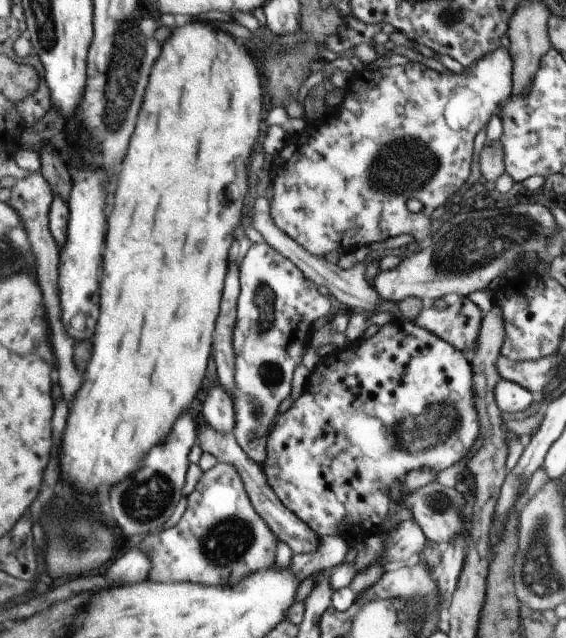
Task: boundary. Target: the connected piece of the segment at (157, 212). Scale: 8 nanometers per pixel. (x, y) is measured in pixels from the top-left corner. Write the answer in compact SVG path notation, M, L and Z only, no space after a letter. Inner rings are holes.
M190 21L184 27L176 27L172 37L164 43L162 57L154 65L150 77L150 89L146 89L146 101L138 117L138 133L130 145L130 157L118 179L118 189L114 197L114 213L110 215L110 237L106 239L106 259L104 259L104 279L102 279L102 325L98 325L98 337L94 339L94 357L86 371L86 383L78 393L78 401L68 419L68 431L64 435L62 479L74 487L84 487L88 491L98 491L104 483L114 485L124 481L128 475L138 471L142 457L158 443L162 443L168 431L174 427L176 419L183 416L192 401L196 399L202 381L208 371L216 319L220 315L220 303L224 295L224 279L228 275L228 255L234 243L234 231L242 225L242 209L248 195L248 169L250 157L258 145L264 121L264 81L256 59L250 51L240 45L224 29L214 29L204 21Z

